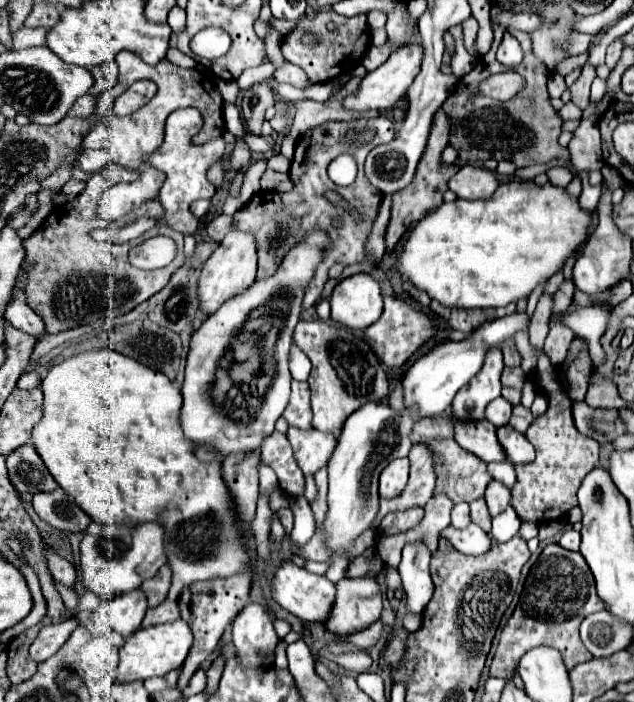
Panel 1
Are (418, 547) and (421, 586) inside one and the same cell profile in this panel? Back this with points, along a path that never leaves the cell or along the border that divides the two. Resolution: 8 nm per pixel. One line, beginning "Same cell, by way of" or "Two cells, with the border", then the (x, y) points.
Same cell, by way of (410, 553), (410, 569)

